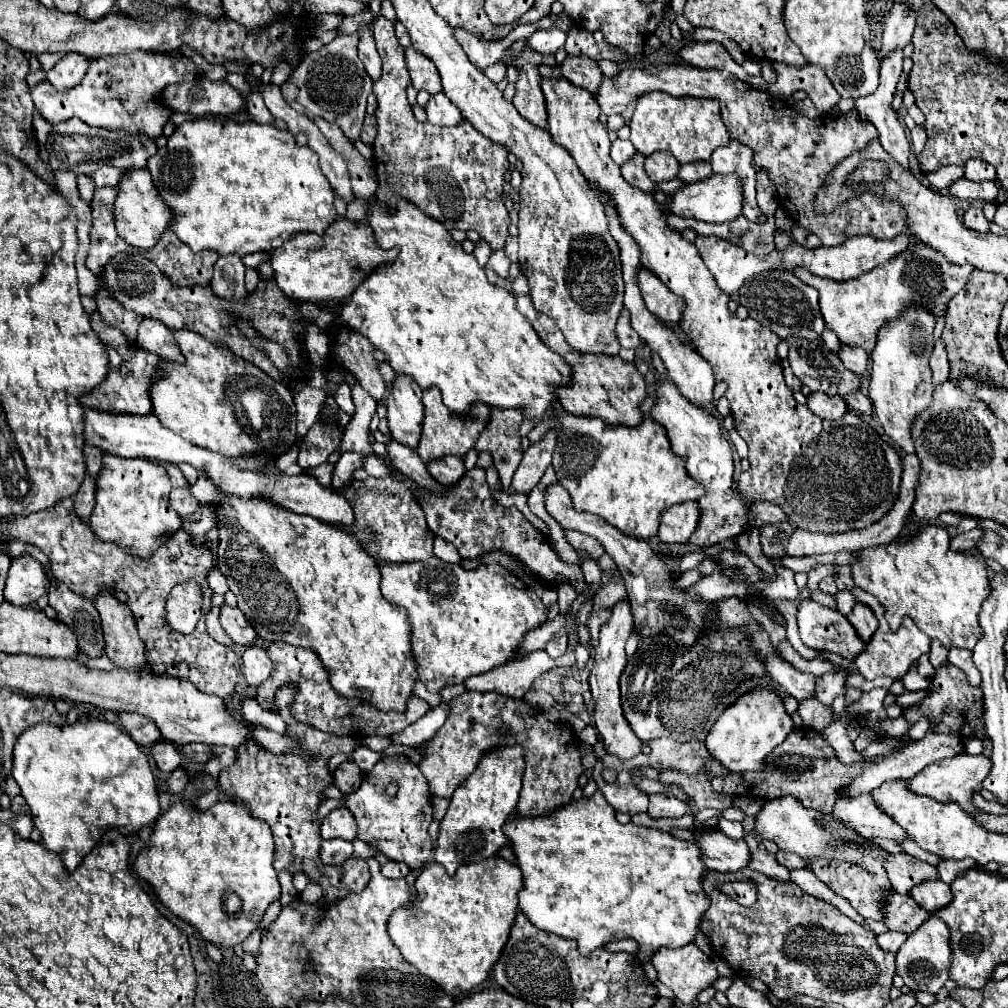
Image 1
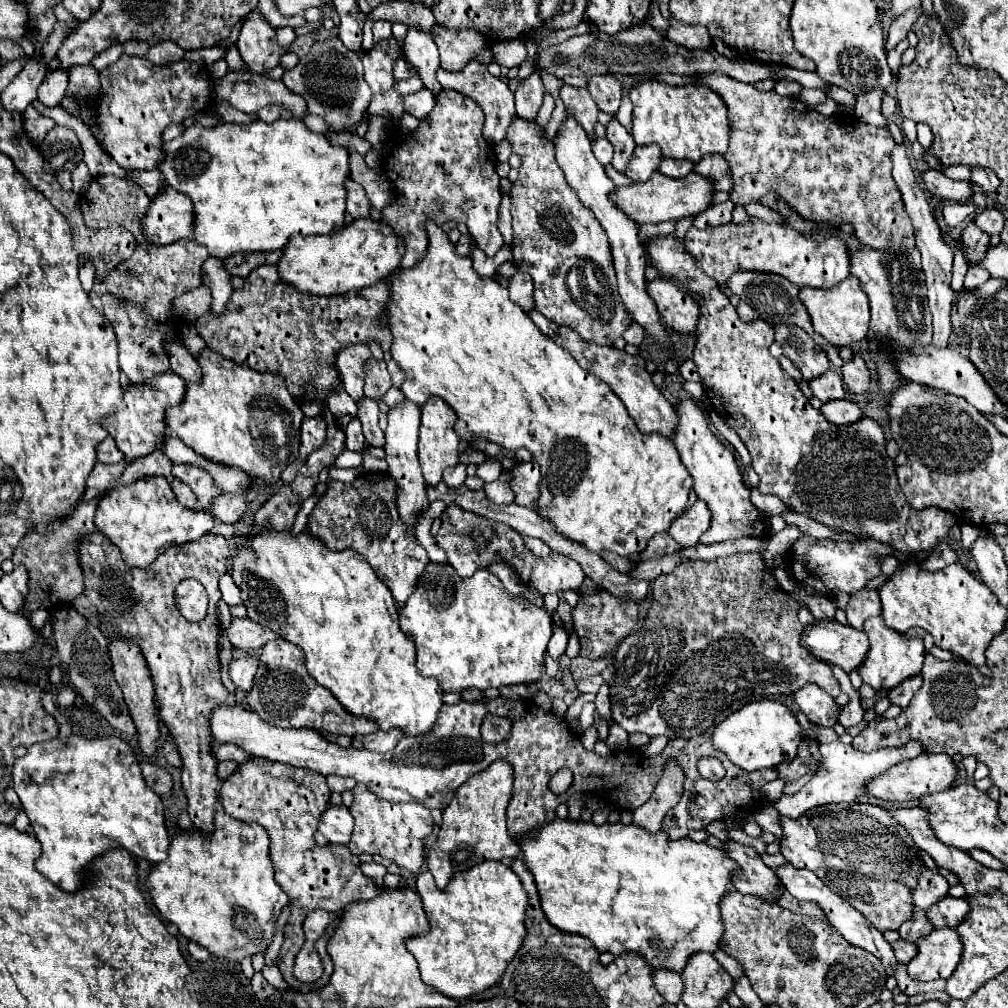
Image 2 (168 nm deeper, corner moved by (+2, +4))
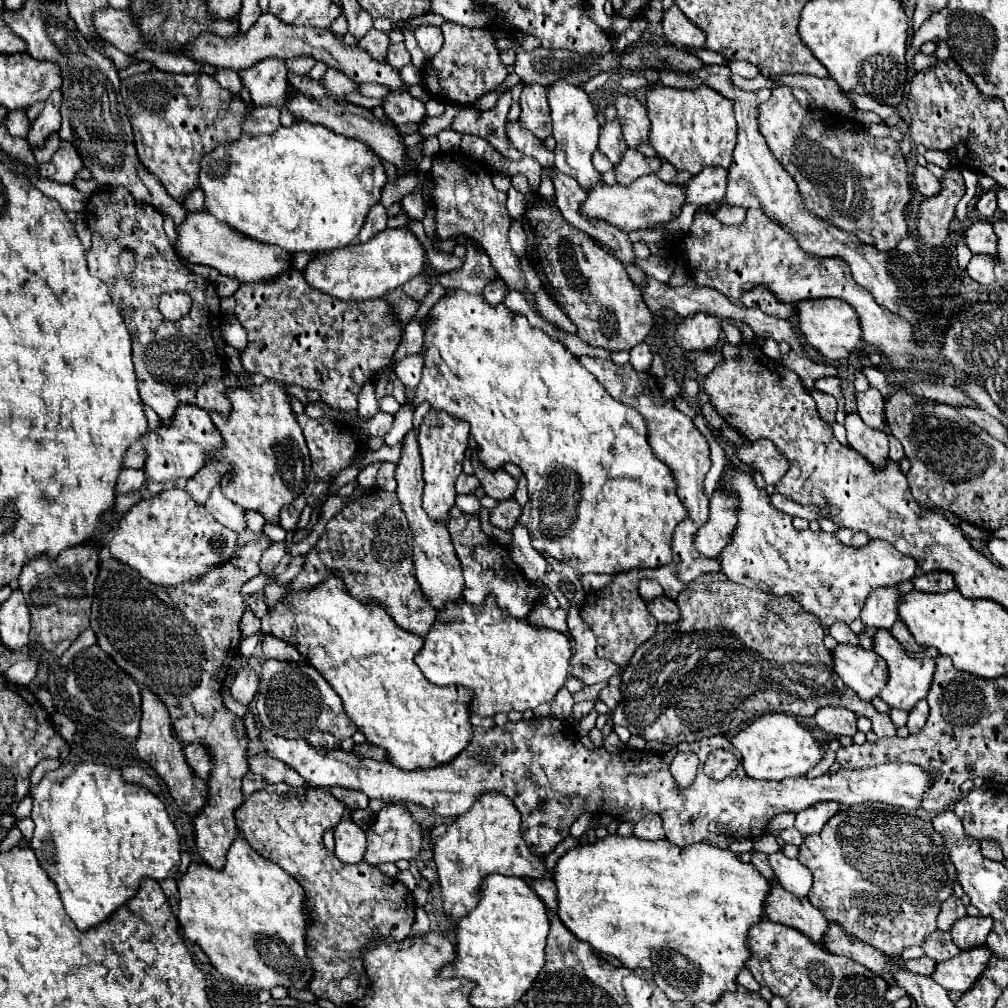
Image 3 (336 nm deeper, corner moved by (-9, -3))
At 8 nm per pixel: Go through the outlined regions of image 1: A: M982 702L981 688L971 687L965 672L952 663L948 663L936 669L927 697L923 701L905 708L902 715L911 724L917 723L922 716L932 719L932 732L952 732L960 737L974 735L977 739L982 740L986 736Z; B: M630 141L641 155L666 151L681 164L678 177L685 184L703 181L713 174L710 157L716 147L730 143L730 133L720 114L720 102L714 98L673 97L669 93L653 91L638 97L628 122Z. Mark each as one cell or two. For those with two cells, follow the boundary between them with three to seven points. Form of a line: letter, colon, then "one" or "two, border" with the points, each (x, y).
A: one
B: two, border (709, 160), (692, 160), (681, 164)

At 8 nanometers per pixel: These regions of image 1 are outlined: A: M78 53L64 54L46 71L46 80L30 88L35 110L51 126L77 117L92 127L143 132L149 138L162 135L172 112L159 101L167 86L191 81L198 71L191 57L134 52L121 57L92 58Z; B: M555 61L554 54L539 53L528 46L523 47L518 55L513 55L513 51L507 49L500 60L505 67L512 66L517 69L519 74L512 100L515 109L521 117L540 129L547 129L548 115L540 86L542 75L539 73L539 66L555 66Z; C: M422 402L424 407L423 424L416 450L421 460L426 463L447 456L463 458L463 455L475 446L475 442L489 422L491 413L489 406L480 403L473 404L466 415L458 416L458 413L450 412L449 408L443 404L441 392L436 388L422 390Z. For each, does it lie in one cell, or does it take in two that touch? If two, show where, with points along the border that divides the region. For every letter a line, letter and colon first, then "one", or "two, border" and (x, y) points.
A: two, border (90, 59), (84, 75), (72, 87), (59, 90), (45, 80)
B: one
C: one

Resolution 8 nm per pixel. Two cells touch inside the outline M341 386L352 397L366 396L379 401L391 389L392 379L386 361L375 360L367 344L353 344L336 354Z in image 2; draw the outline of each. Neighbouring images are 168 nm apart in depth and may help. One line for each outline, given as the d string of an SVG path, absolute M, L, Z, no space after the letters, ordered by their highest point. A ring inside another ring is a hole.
M353 344L341 348L336 354L336 366L341 386L352 397L364 396L366 365L371 356L367 344Z
M370 358L366 365L364 396L379 401L391 389L392 379L386 361Z

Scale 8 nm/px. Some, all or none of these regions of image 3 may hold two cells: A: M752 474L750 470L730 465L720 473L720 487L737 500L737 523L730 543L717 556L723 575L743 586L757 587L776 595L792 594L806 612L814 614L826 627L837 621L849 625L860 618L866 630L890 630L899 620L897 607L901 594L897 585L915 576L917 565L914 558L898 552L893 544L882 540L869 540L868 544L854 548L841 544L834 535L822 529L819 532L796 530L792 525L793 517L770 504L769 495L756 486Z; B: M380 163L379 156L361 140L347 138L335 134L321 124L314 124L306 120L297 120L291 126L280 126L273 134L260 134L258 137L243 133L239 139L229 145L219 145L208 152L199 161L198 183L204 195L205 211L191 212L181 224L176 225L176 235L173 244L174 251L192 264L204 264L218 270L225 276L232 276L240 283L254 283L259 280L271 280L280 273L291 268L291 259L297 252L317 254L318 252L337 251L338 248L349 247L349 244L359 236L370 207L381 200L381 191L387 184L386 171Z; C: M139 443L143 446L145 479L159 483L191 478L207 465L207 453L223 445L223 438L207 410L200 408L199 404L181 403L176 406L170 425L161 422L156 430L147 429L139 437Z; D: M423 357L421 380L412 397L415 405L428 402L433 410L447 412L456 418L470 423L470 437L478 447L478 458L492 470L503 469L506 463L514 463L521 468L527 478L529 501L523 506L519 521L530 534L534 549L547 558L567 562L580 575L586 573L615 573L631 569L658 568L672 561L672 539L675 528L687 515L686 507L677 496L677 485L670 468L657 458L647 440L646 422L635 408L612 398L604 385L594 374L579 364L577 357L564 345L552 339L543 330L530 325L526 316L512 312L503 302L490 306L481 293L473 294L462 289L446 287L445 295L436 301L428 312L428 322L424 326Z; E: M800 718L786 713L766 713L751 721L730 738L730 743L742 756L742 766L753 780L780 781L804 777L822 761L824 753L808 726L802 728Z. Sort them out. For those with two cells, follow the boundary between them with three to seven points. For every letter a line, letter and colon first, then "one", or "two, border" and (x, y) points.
A: two, border (896, 586), (880, 586), (874, 589), (862, 604), (859, 613), (860, 617)
B: two, border (205, 211), (209, 211), (235, 231), (259, 242), (279, 246), (291, 256)
C: one
D: one
E: one

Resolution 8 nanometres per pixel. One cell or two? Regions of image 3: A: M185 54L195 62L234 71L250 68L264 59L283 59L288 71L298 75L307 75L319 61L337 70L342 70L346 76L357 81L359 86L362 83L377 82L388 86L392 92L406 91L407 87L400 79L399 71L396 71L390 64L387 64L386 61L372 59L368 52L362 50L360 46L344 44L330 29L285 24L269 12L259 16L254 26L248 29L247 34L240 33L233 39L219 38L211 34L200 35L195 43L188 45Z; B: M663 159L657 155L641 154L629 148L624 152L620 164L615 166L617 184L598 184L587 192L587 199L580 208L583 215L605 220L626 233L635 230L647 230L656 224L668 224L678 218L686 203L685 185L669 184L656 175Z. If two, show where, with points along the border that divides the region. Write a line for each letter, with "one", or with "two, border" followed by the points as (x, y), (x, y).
A: two, border (319, 60), (316, 57), (301, 54), (288, 58), (285, 61)
B: two, border (655, 174), (641, 175), (628, 185), (617, 184)

